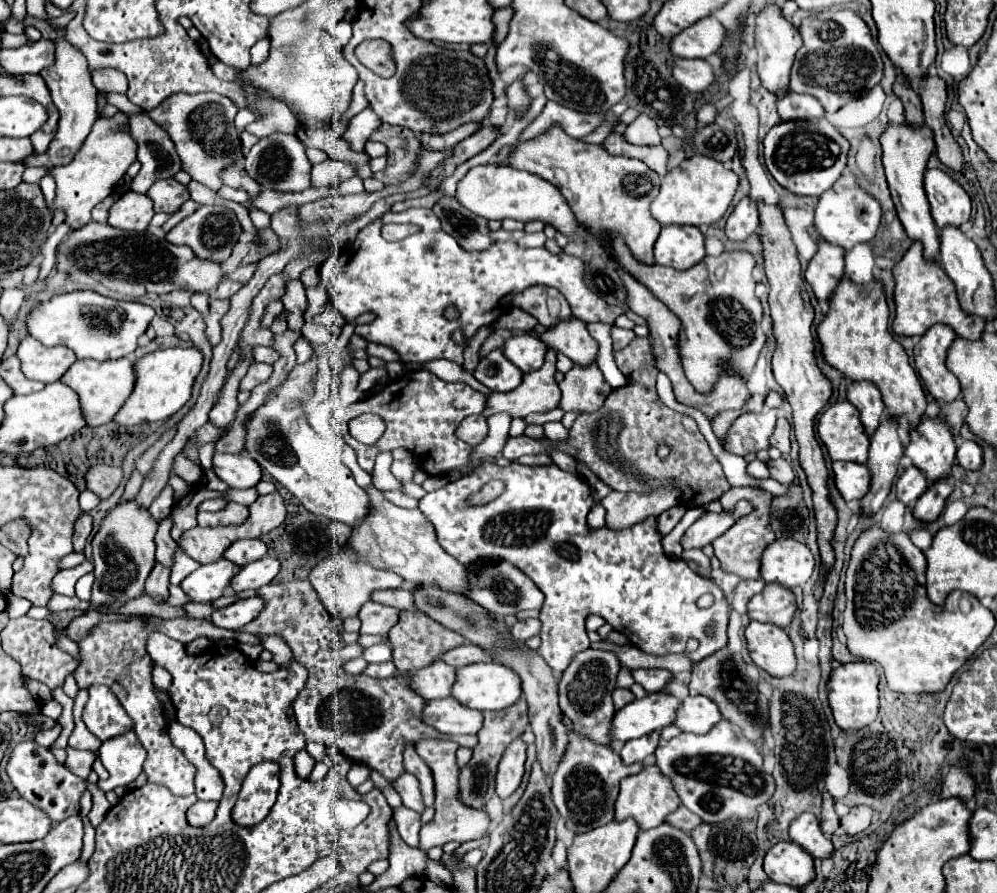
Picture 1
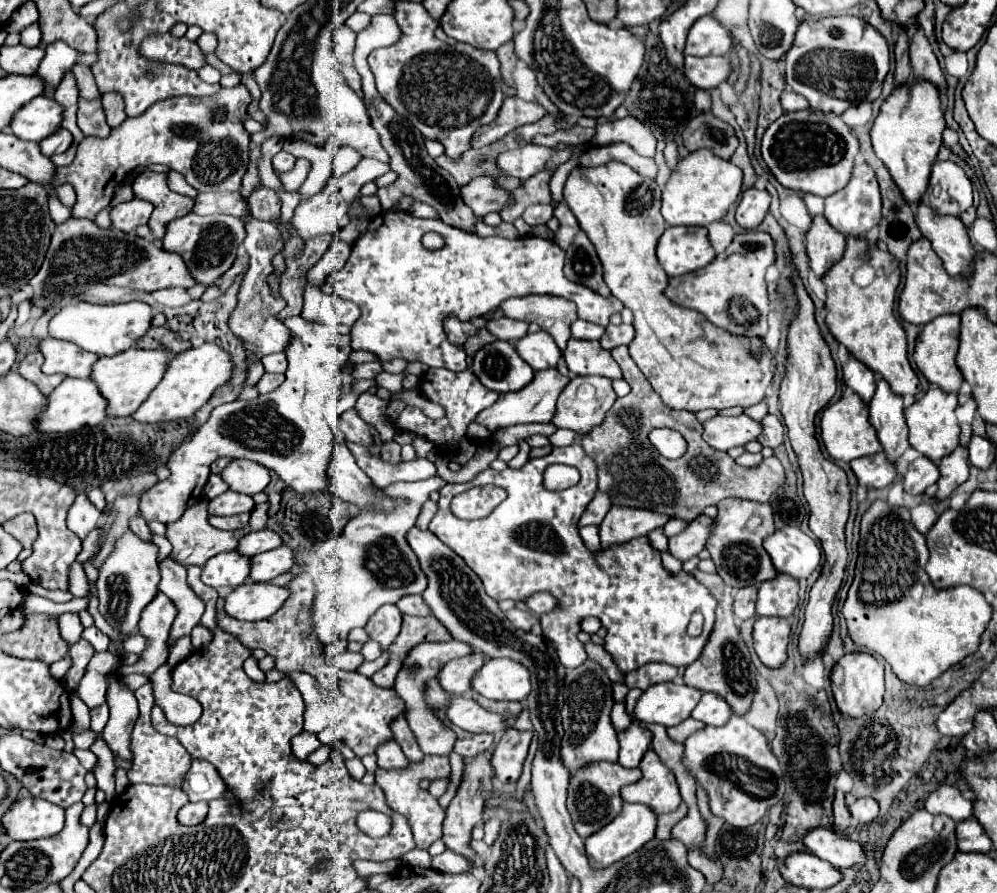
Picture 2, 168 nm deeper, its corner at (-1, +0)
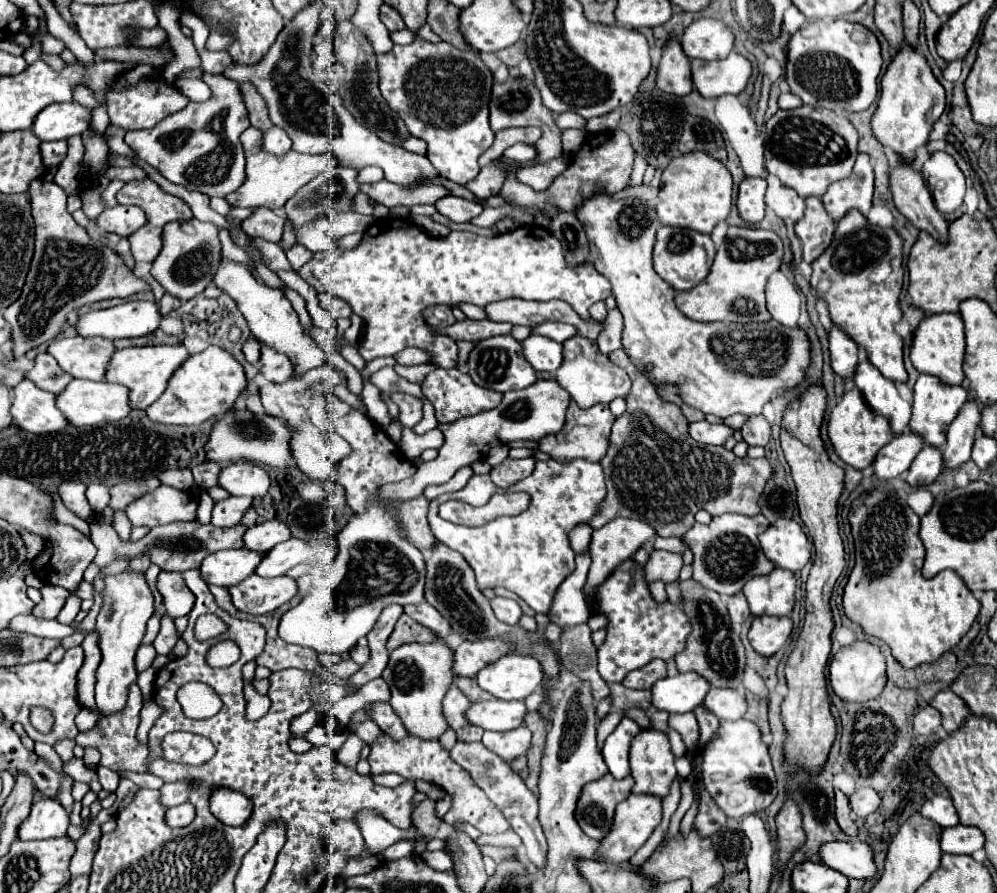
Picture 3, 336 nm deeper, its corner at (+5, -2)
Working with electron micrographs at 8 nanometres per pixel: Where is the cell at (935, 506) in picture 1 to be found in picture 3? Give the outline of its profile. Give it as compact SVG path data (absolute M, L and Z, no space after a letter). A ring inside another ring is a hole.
M967 401L959 415L949 425L947 443L943 447L943 459L947 467L957 469L971 459L971 447L975 441L975 431L981 423L981 411L975 401Z

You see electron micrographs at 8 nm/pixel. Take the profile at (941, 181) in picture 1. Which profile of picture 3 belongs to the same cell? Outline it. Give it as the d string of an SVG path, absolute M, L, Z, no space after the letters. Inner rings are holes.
M931 153L923 165L923 177L927 189L931 191L935 207L941 213L951 213L963 203L965 177L949 153Z

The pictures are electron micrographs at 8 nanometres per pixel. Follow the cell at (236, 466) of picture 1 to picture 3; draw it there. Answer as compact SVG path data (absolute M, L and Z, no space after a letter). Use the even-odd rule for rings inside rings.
M237 461L221 469L219 485L231 495L263 497L269 489L269 475L255 463Z

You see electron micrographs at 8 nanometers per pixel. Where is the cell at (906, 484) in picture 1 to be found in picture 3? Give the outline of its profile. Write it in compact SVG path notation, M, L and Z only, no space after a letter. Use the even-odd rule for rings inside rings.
M925 445L919 455L915 457L915 461L911 463L905 481L909 485L931 485L939 473L943 471L943 455L941 449L933 447L933 445Z

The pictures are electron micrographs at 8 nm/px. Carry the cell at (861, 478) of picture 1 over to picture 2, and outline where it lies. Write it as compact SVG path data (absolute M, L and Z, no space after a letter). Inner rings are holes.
M883 453L871 455L871 457L861 457L861 459L853 459L849 463L849 467L853 469L857 483L861 487L871 487L871 489L883 489L887 487L895 477L897 477L897 469L895 465L887 463L883 459Z

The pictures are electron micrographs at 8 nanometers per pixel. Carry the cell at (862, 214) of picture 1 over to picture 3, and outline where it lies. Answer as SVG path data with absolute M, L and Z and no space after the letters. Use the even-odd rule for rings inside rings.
M859 153L855 167L849 177L829 185L827 193L821 197L827 213L839 221L849 209L859 209L863 215L871 209L873 197L873 165L867 153Z

